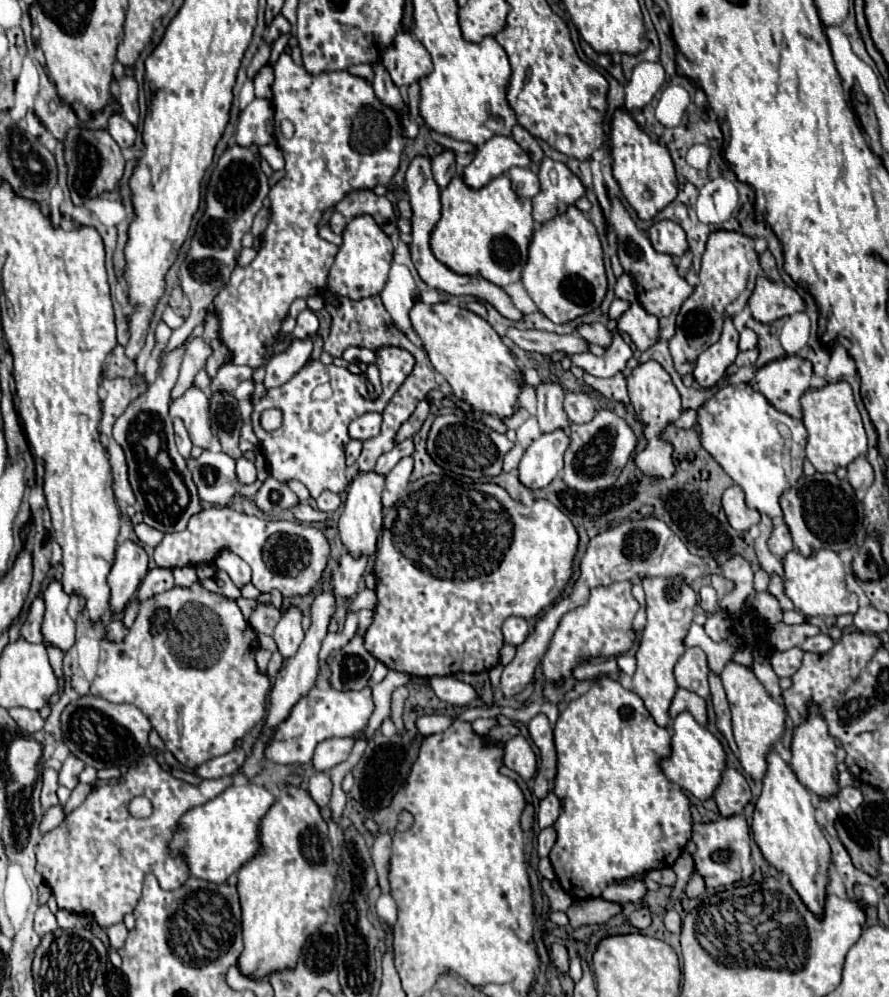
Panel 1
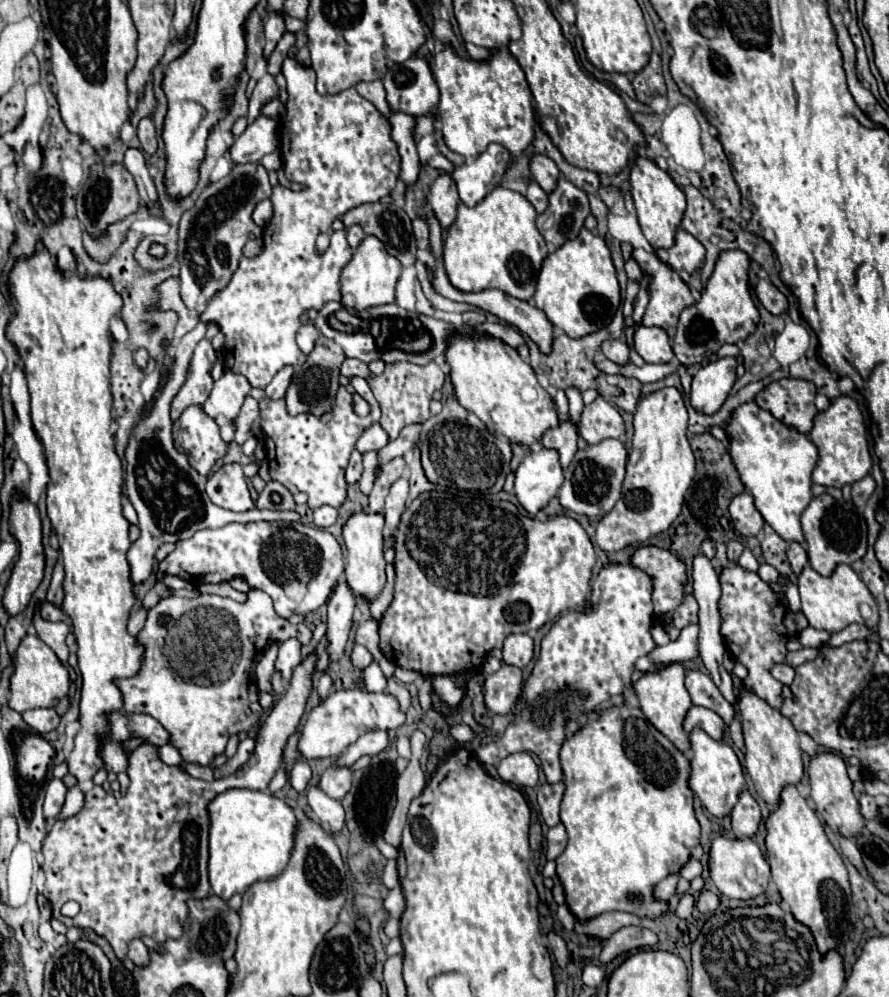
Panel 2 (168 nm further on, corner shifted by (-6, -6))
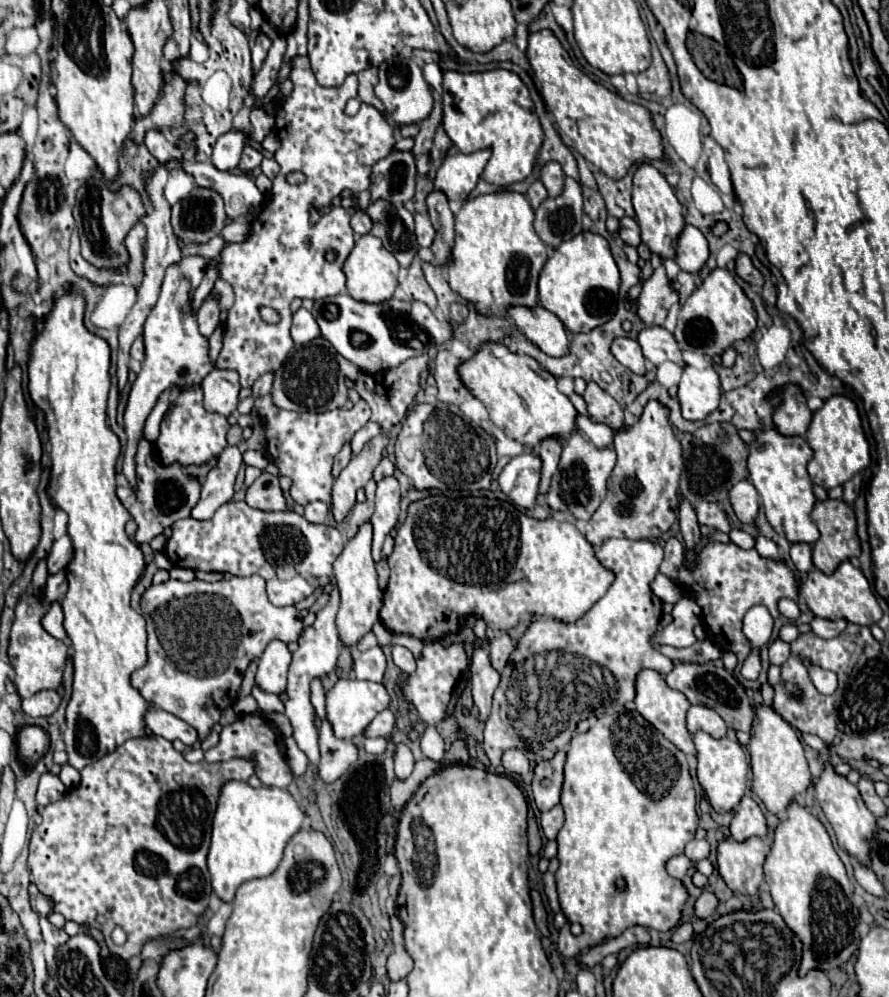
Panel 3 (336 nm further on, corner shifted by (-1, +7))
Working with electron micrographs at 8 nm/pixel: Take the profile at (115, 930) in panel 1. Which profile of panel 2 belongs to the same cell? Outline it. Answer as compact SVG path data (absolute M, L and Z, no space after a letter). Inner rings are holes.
M133 940L129 944L129 960L133 960L137 966L147 966L149 964L149 952L141 940Z

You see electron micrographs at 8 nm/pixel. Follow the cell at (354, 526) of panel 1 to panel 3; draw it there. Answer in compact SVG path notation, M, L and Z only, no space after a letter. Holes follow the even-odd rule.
M366 521L358 527L358 533L346 543L344 551L334 561L334 577L340 589L340 611L338 611L338 631L340 639L346 645L356 645L360 637L372 631L372 625L378 621L378 613L382 607L382 591L378 589L378 573L376 563L372 559L372 523Z

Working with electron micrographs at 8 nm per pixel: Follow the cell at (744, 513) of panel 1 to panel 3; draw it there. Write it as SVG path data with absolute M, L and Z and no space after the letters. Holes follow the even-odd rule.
M748 479L736 483L730 489L730 503L732 503L732 509L734 509L736 517L742 523L754 523L754 519L758 515L758 509L760 509L760 495Z

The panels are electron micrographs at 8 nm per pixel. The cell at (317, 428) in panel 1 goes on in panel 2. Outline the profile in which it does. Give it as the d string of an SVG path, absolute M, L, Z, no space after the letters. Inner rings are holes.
M351 377L350 382L356 393L363 397L371 406L371 412L366 418L359 418L351 408L351 394L345 386L337 392L337 404L331 414L315 418L311 414L299 414L291 418L285 410L285 400L269 400L263 398L259 402L261 408L261 428L265 434L265 450L267 450L267 464L271 478L281 482L291 492L305 492L307 504L311 510L319 506L333 506L339 508L347 498L347 484L345 484L345 468L349 462L349 454L355 448L357 438L381 417L381 409L375 400L365 379Z

